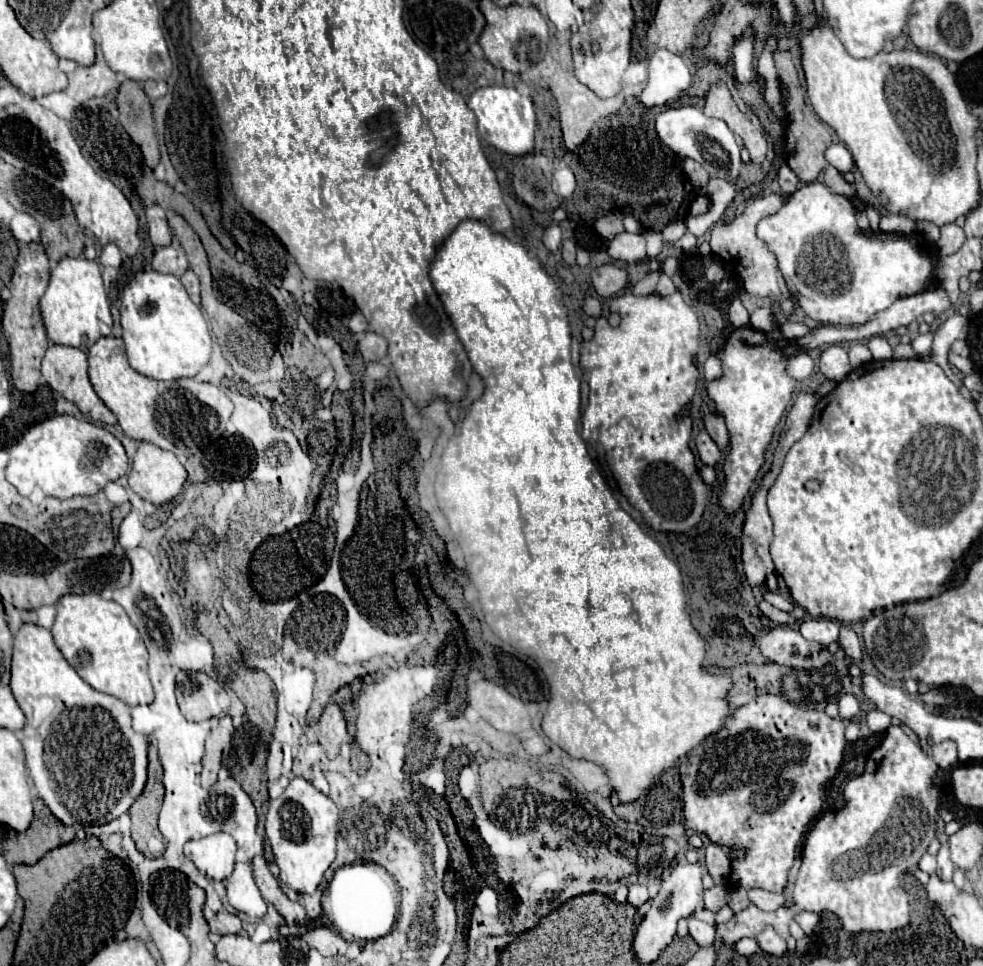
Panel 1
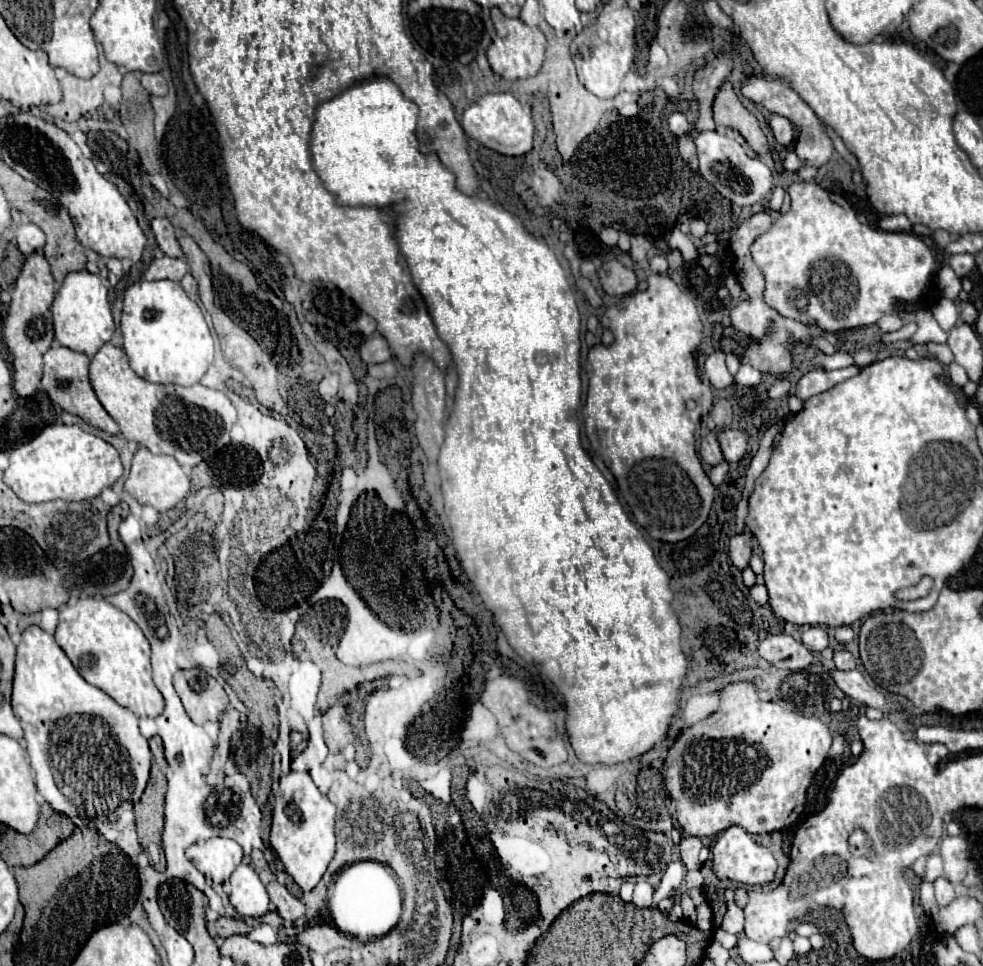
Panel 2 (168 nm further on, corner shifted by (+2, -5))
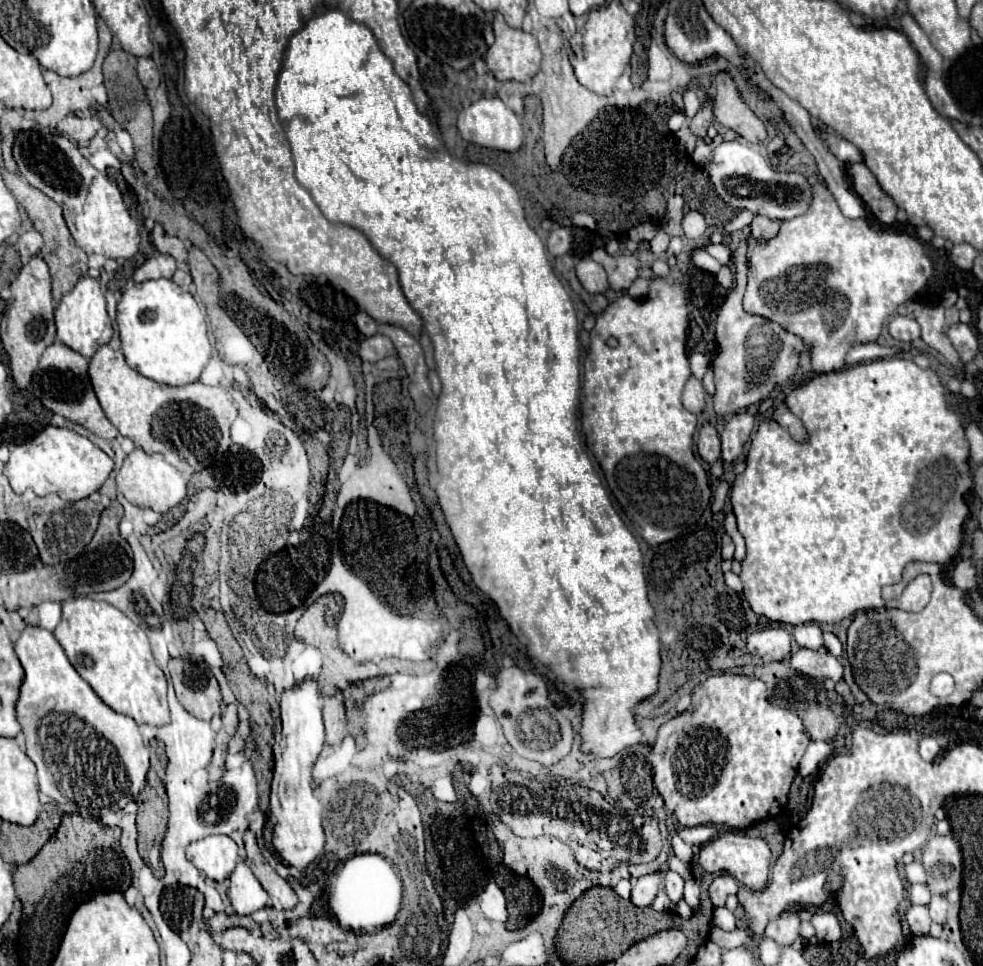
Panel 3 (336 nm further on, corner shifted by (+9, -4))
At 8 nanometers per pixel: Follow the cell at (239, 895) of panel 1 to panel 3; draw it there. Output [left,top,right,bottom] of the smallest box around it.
[228,861,268,915]

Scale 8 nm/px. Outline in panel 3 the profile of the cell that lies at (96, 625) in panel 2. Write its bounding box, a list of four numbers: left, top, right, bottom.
[54,599,170,725]

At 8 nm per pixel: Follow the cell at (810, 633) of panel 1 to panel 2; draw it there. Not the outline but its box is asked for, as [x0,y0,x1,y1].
[803,626,829,652]

